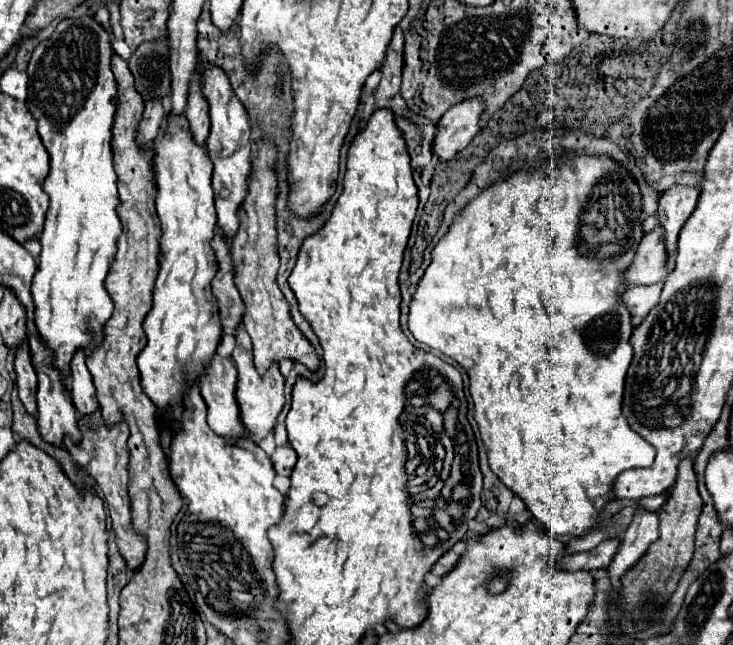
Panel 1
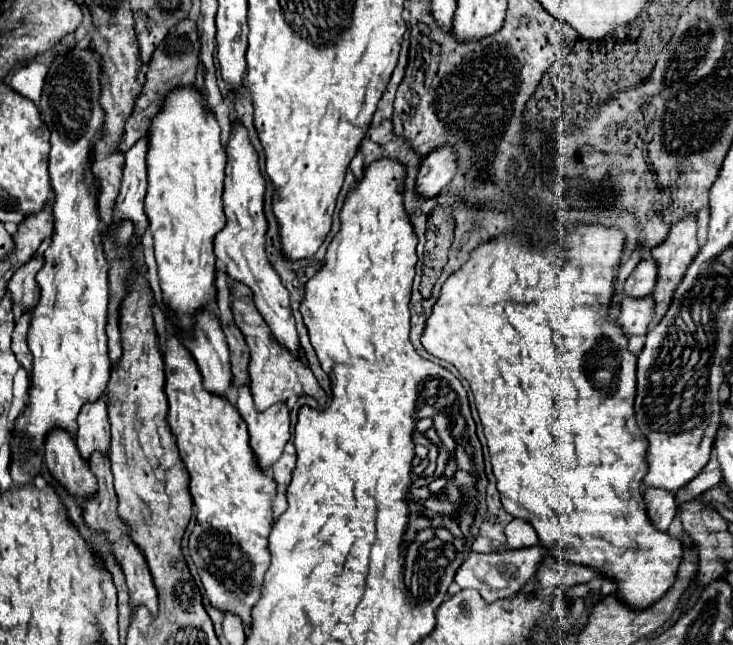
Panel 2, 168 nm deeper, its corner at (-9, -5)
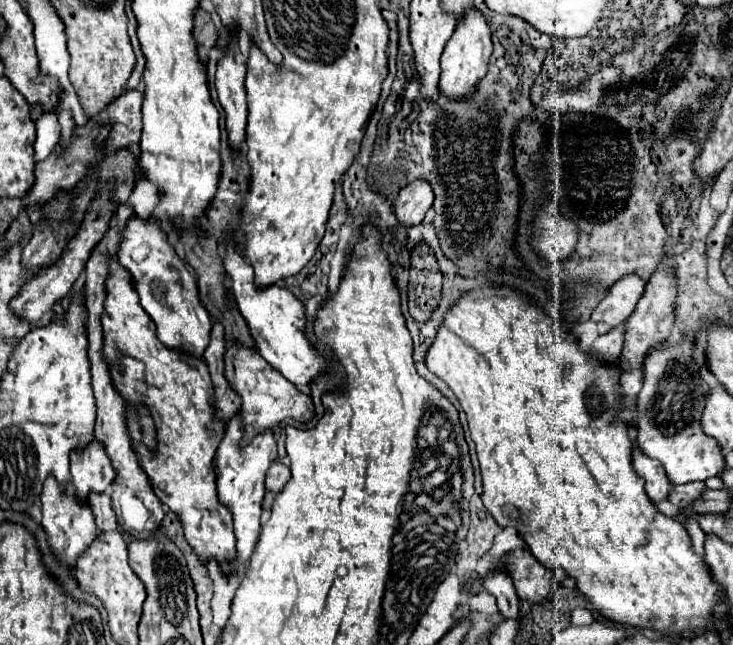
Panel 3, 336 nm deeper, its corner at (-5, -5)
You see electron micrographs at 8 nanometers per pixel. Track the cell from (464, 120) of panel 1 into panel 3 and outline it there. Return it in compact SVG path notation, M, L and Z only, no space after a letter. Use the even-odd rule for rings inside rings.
M418 178L400 190L398 198L394 200L394 212L398 214L402 226L414 226L424 220L424 214L432 206L432 202L432 186L426 180Z

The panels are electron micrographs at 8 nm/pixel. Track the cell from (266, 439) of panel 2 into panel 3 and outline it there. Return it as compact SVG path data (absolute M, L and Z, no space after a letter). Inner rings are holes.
M236 414L230 422L228 422L228 430L224 434L222 444L216 450L216 476L218 476L218 496L220 502L226 504L232 510L234 516L234 532L236 532L236 548L238 548L238 556L230 568L230 572L238 572L244 564L244 560L248 560L254 552L254 546L258 542L260 536L260 516L262 516L262 500L264 500L264 476L266 470L270 468L270 464L278 458L278 444L276 444L276 436L272 430L264 430L262 434L256 434L246 446L242 446L242 416Z

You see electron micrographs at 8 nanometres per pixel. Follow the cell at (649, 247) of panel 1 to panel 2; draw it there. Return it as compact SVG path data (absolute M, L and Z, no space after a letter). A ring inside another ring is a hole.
M642 260L636 270L630 274L630 278L624 284L624 294L630 298L644 298L654 288L654 278L658 276L658 270L654 270L654 260Z

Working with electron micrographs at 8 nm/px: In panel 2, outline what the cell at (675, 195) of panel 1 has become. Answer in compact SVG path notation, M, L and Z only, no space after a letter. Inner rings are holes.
M690 216L688 220L682 220L682 222L672 226L672 230L670 230L670 234L668 234L664 244L652 248L652 258L658 264L658 280L656 280L656 286L652 290L652 298L656 302L656 310L654 310L654 318L652 318L650 326L656 326L664 318L664 314L668 312L668 308L672 304L672 298L674 298L674 292L678 290L682 278L686 276L688 264L696 258L696 254L700 250L698 242L696 242L696 232L698 232L698 220L694 216Z

